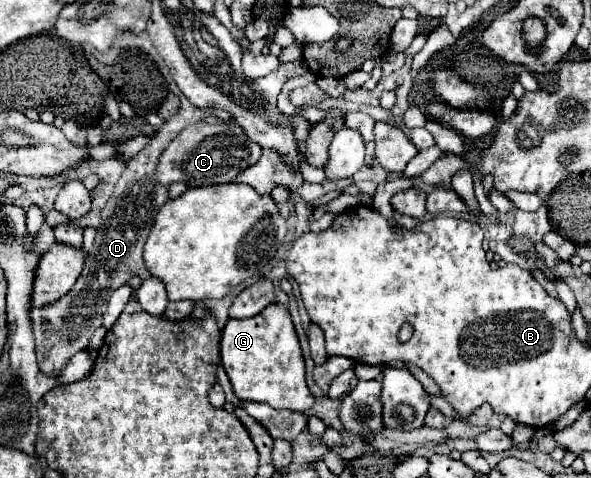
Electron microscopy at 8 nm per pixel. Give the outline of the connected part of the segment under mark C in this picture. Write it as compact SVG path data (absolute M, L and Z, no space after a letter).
M233 119L219 121L215 125L195 123L185 127L161 153L161 159L157 161L157 183L165 183L165 187L179 181L185 181L189 187L231 183L247 167L255 165L259 155L261 147L253 143Z

